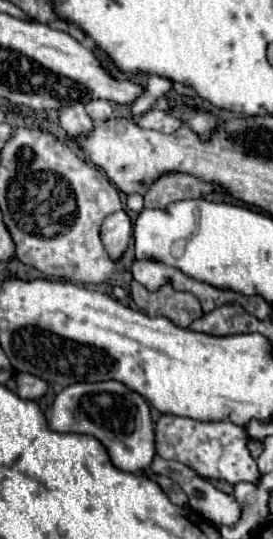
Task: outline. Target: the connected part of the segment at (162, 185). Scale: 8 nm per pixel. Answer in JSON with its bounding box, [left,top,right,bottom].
[144,173,222,209]

